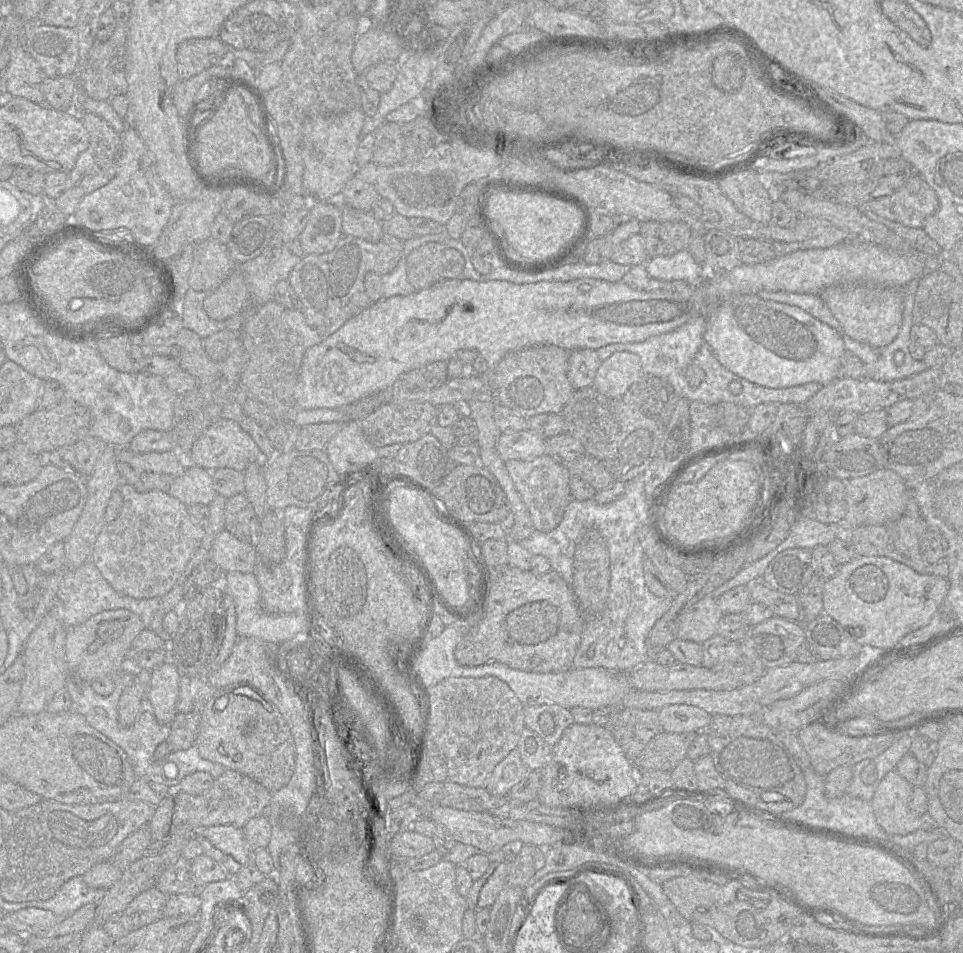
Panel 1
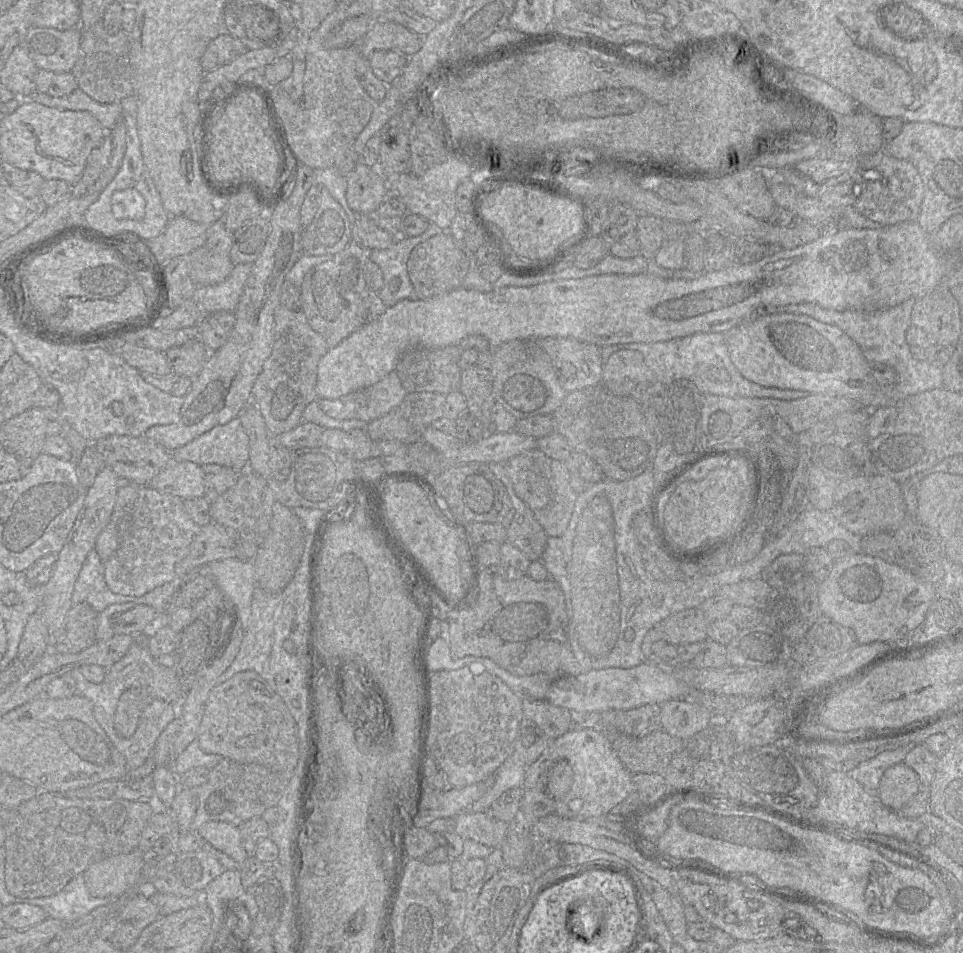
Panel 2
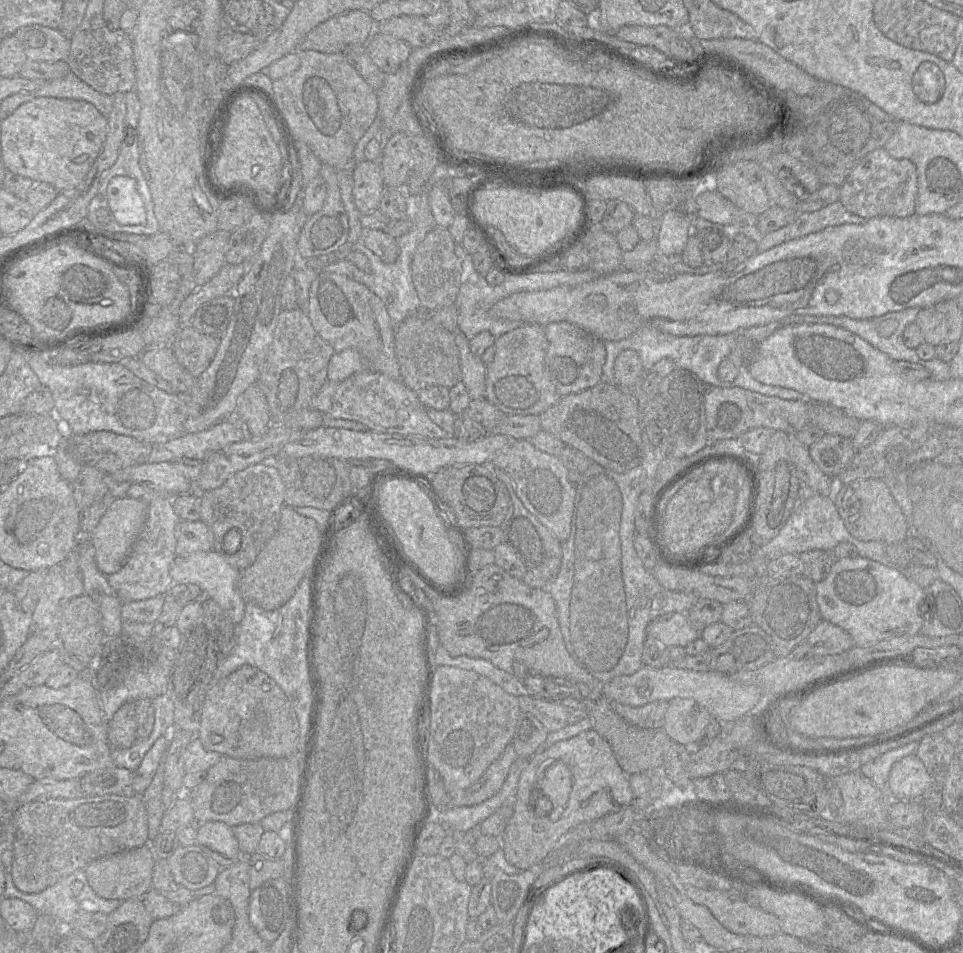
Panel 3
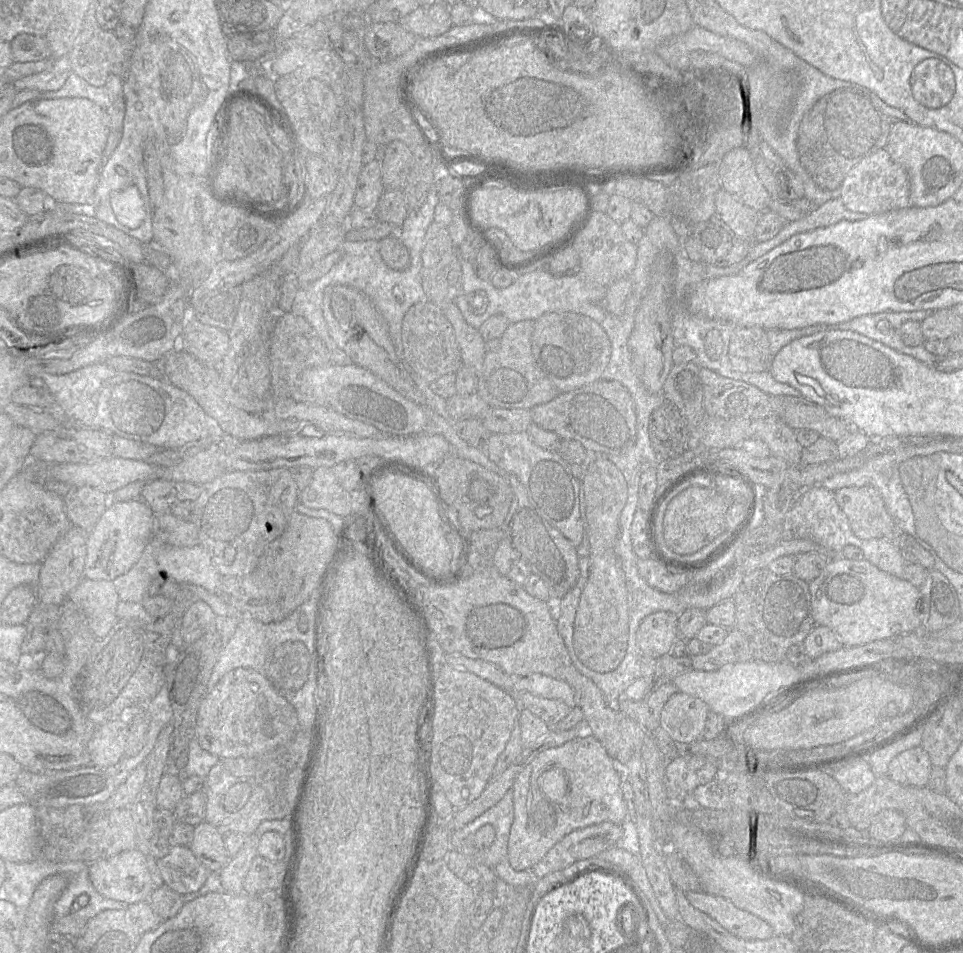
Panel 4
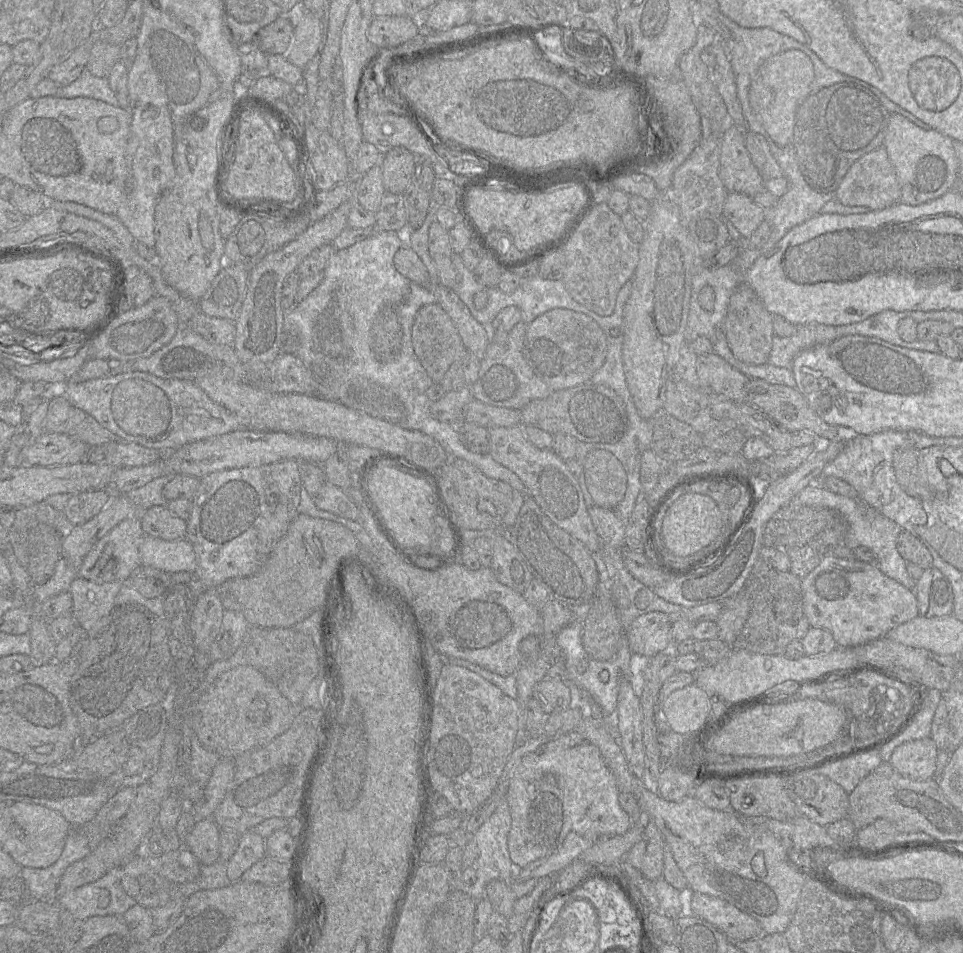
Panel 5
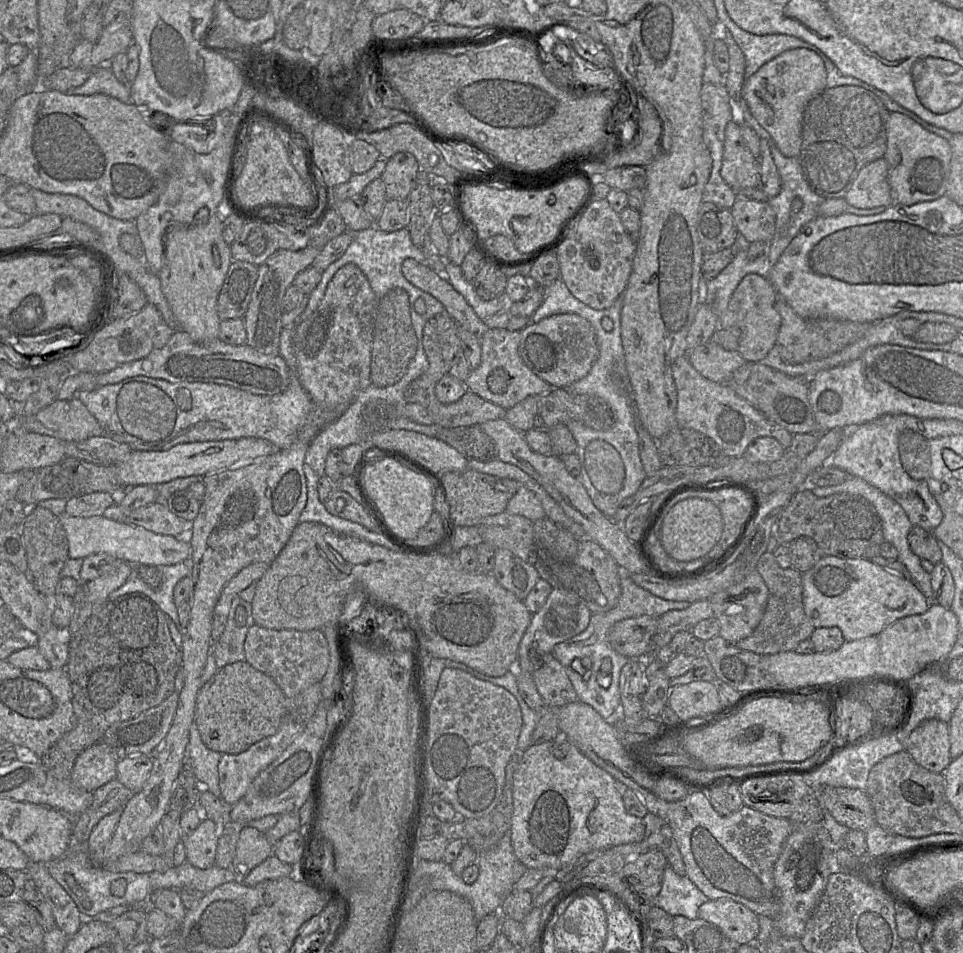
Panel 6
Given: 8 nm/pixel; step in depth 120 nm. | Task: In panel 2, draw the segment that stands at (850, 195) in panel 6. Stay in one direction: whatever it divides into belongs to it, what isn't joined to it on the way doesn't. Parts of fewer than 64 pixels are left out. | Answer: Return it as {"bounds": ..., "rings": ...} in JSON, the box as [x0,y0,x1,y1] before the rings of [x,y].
{"bounds":[853,151,924,225],"rings":[[[878,151],[860,159],[853,183],[861,185],[861,193],[853,206],[865,217],[882,225],[917,222],[924,199],[924,185],[917,168],[908,160]]]}

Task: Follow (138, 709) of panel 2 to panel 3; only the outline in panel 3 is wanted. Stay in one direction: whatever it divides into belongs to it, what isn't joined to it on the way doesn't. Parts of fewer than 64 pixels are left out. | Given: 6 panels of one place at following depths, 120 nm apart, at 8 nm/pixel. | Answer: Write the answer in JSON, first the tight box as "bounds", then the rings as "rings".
{"bounds":[107,701,137,748],"rings":[[[130,701],[123,704],[108,723],[107,737],[111,748],[129,748],[135,742],[137,731],[135,703],[136,701]]]}

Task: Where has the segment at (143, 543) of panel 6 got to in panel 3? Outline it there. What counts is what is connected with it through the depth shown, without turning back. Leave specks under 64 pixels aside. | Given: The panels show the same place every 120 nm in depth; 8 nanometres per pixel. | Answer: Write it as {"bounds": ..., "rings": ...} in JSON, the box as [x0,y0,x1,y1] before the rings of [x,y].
{"bounds":[170,551,246,625],"rings":[[[204,551],[193,553],[185,558],[177,558],[176,556],[170,575],[173,584],[197,584],[207,597],[212,598],[219,604],[234,625],[238,625],[242,621],[246,603],[237,588],[240,571],[228,564],[221,555],[214,551]]]}

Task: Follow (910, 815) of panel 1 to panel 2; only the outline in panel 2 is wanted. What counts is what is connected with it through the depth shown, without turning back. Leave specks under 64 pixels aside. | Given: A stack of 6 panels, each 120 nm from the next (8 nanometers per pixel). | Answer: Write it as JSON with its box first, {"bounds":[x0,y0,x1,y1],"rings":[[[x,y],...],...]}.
{"bounds":[877,762,921,812],"rings":[[[904,762],[889,767],[883,774],[877,796],[889,809],[899,812],[921,789],[917,773]]]}

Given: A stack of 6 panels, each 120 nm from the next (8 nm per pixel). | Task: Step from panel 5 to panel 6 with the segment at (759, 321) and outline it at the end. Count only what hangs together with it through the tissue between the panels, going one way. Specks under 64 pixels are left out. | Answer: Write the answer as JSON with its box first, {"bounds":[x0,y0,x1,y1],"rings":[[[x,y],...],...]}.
{"bounds":[718,275,780,362],"rings":[[[746,275],[734,290],[727,308],[719,317],[718,329],[737,326],[741,329],[737,351],[746,362],[759,362],[776,343],[780,328],[780,315],[776,307],[778,294],[766,277]]]}

